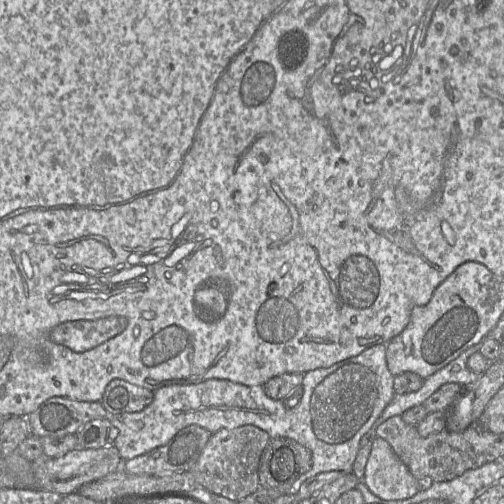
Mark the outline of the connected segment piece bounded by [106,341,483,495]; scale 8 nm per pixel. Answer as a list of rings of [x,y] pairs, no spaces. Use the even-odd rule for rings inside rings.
[[[482,341],[462,352],[456,359],[441,368],[428,378],[424,379],[423,386],[415,392],[407,394],[395,394],[394,377],[386,362],[386,345],[378,344],[363,351],[361,354],[338,362],[329,368],[320,368],[303,374],[301,387],[303,396],[297,405],[287,408],[282,400],[274,400],[268,397],[262,385],[246,386],[225,379],[208,379],[199,383],[178,383],[162,386],[154,391],[154,397],[146,408],[140,412],[110,414],[106,419],[118,429],[118,435],[114,446],[118,449],[123,460],[130,460],[143,455],[155,448],[165,445],[181,429],[195,424],[205,428],[209,432],[216,433],[221,429],[234,429],[243,425],[254,425],[268,433],[271,439],[284,437],[295,440],[310,450],[312,466],[308,472],[295,480],[287,489],[277,489],[281,494],[295,495],[300,486],[317,474],[330,471],[352,471],[360,440],[370,432],[370,442],[376,438],[376,430],[380,424],[389,418],[402,415],[405,411],[417,405],[421,405],[442,385],[455,382],[463,387],[475,383],[483,373],[475,373],[467,366],[468,358],[475,352],[479,352]]]

